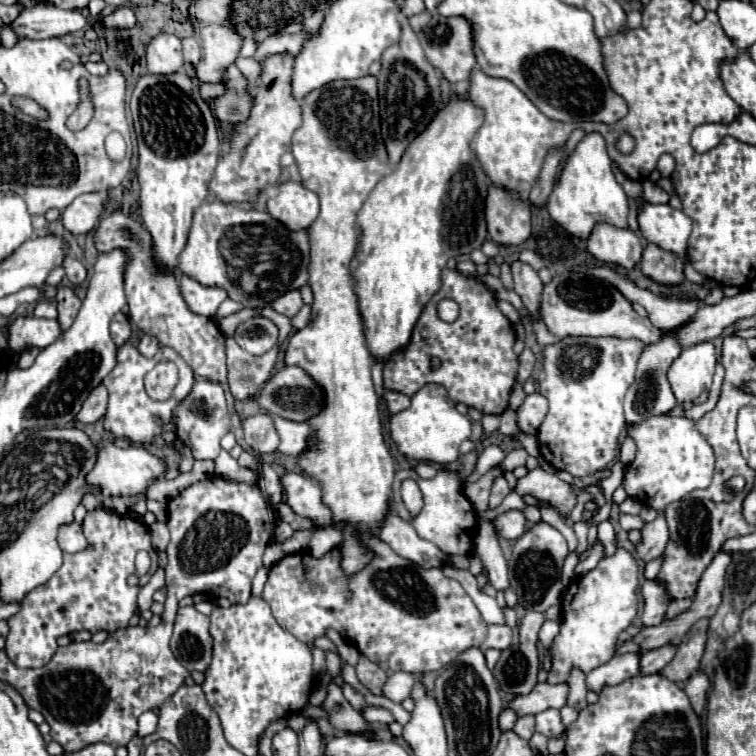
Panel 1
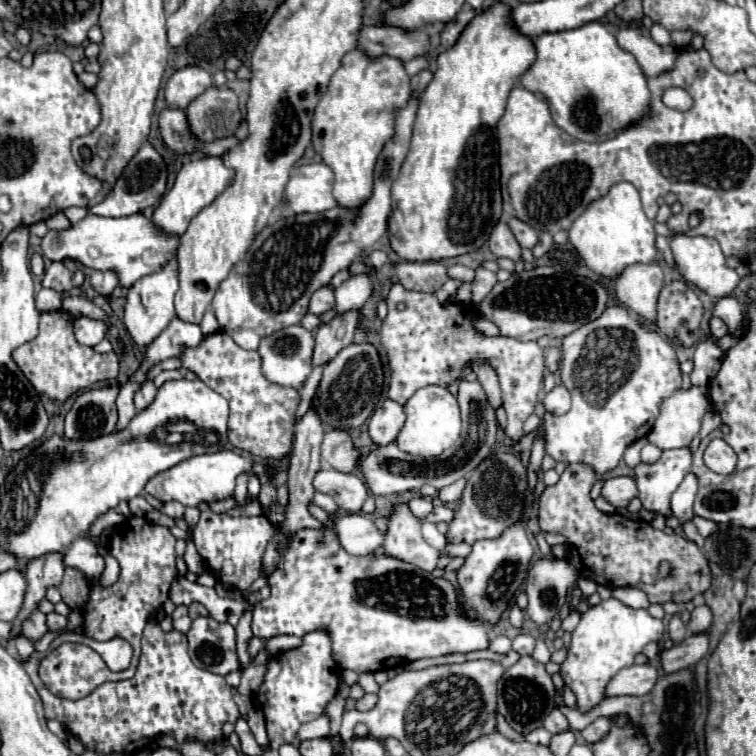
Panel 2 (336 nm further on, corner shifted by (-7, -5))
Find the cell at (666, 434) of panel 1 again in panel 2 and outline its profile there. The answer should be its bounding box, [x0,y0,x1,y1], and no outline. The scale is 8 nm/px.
[636,447,692,517]

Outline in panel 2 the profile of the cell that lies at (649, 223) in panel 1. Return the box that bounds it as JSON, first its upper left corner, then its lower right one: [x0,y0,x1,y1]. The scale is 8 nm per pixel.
[670,235,740,297]

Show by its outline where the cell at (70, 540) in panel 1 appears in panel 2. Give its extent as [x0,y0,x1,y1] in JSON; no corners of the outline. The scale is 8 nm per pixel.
[64,537,104,581]

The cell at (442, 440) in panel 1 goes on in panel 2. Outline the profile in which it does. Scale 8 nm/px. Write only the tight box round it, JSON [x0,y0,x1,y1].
[396,385,460,457]

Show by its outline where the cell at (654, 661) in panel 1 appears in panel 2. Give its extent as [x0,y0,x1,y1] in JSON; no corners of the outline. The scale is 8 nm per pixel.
[688,605,712,633]

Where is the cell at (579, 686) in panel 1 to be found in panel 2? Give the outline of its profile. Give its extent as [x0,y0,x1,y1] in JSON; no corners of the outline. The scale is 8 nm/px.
[582,717,610,743]

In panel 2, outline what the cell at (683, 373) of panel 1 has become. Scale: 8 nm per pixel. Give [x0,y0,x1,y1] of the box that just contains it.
[648,387,710,449]

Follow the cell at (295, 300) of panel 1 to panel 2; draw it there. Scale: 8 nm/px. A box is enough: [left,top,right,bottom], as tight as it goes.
[310,285,336,315]

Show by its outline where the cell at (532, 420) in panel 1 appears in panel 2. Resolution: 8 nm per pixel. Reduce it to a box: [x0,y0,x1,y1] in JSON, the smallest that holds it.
[542,385,570,415]

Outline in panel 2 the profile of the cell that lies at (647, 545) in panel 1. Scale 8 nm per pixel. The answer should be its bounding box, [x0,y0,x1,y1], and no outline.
[672,473,698,523]

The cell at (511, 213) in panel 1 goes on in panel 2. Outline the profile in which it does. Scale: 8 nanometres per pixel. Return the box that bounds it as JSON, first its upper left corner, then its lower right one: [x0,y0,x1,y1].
[508,217,538,249]

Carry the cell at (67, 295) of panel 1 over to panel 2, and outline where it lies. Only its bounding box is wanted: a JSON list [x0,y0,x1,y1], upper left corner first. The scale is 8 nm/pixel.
[42,261,72,293]

